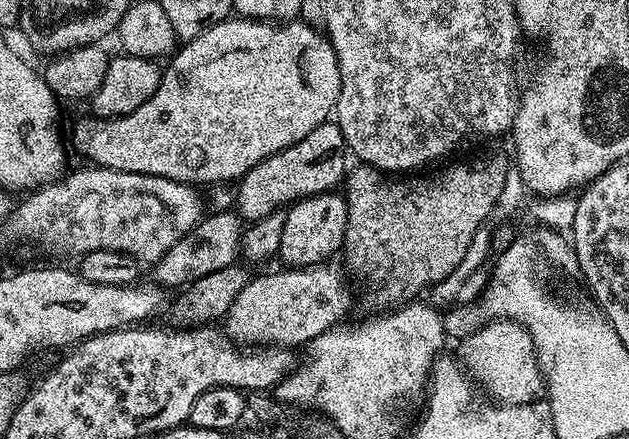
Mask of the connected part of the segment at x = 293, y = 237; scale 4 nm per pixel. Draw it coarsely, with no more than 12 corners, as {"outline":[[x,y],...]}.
{"outline":[[341,191],[295,200],[277,259],[291,268],[327,263],[343,247]]}

